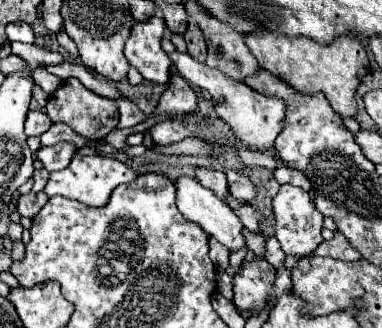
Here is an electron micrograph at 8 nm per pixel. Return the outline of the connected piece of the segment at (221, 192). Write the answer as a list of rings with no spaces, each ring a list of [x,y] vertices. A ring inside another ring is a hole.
[[[195,167],[195,177],[199,183],[203,183],[207,189],[211,189],[219,199],[227,199],[227,179],[223,171],[219,169],[205,169],[205,167]]]

